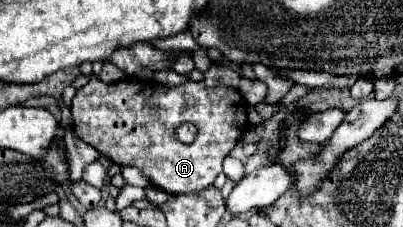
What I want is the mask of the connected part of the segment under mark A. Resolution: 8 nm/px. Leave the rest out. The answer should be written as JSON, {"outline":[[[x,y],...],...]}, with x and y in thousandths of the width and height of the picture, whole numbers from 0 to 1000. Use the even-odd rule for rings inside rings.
{"outline":[[[226,344],[216,379],[196,388],[181,449],[176,449],[176,520],[186,590],[266,687],[275,714],[295,731],[340,731],[380,819],[419,846],[419,855],[459,855],[459,846],[494,846],[524,819],[548,758],[553,696],[588,643],[598,617],[603,573],[613,573],[613,449],[593,396],[568,379],[533,379],[514,388],[504,361],[459,361],[449,379],[419,388],[400,379],[395,423],[380,414],[355,432],[355,388],[315,388],[315,344],[285,370],[261,370],[246,344]],[[449,537],[479,537],[489,555],[489,608],[474,634],[449,634],[434,608],[434,564]]]}

